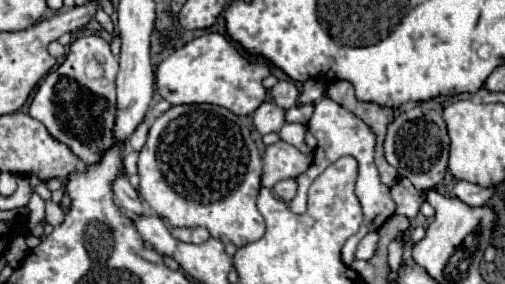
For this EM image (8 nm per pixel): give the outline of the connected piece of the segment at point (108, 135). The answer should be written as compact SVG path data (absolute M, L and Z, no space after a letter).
M83 36L71 44L69 56L63 60L63 64L45 76L29 106L29 116L39 120L55 140L69 146L85 168L97 164L101 156L117 142L113 132L117 116L117 70L119 62L109 44L99 36Z

